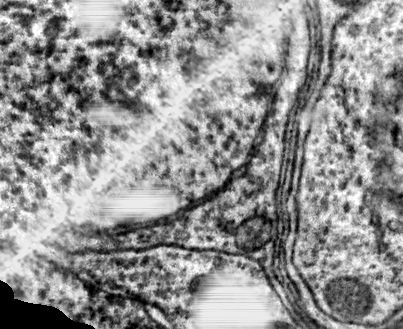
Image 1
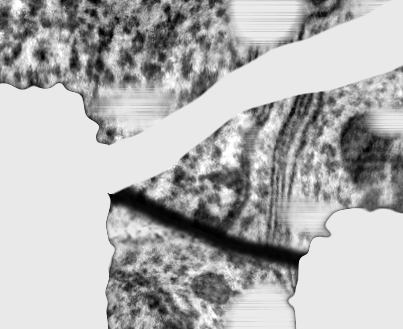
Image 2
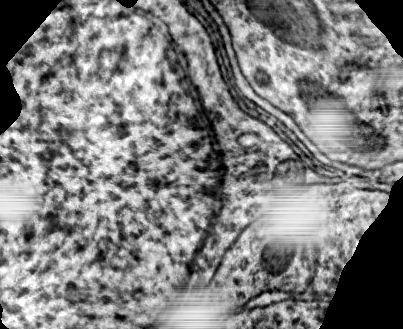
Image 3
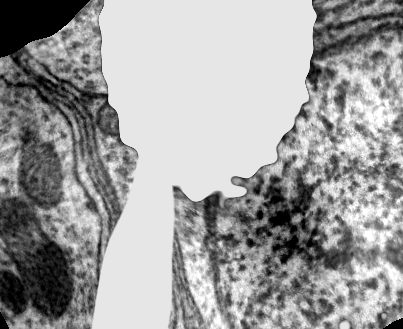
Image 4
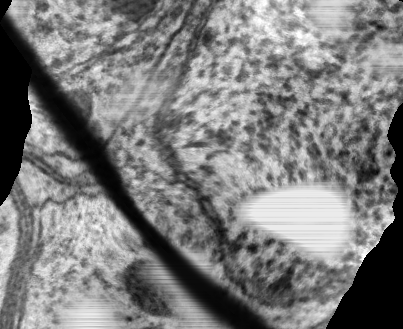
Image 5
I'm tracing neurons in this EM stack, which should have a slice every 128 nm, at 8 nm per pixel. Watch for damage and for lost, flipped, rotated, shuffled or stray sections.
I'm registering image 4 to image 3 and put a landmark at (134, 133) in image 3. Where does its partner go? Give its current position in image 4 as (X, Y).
(271, 242)

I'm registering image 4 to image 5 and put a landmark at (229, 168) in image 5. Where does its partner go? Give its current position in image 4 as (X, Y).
(259, 204)

